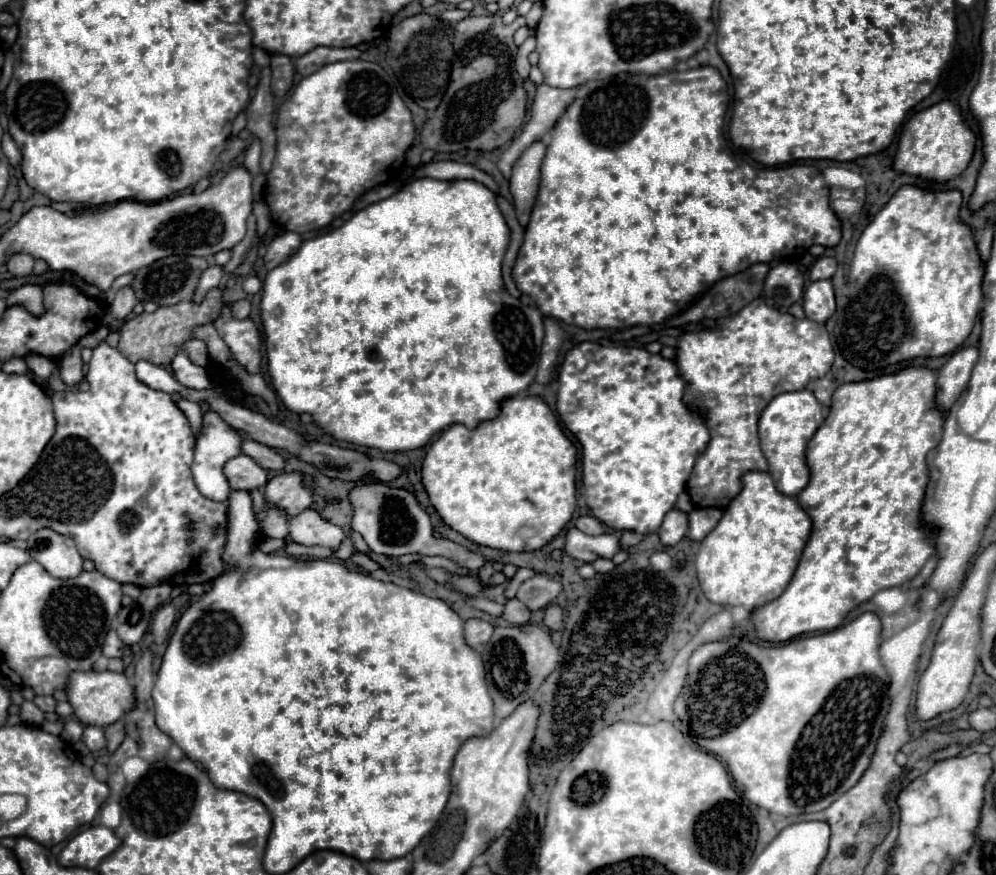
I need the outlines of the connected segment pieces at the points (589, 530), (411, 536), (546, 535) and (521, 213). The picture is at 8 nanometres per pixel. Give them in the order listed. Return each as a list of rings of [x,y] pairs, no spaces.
[[[580,517],[576,521],[576,527],[580,531],[584,531],[586,535],[602,535],[604,533],[604,527],[602,527],[602,523],[596,517]]]
[[[368,481],[358,483],[350,493],[348,501],[354,509],[352,515],[352,531],[360,533],[368,547],[378,555],[406,555],[406,553],[420,553],[420,555],[442,555],[450,561],[458,563],[466,569],[480,569],[486,561],[482,555],[464,549],[462,545],[446,539],[436,539],[432,521],[428,513],[420,507],[414,493],[398,487],[390,487],[382,481]]]
[[[540,397],[506,399],[500,415],[476,429],[450,425],[430,445],[422,463],[422,483],[442,521],[466,539],[500,551],[536,551],[548,545],[572,519],[576,509],[576,449]]]
[[[536,141],[534,145],[526,147],[520,159],[514,163],[510,175],[510,191],[514,195],[516,217],[522,227],[526,227],[536,199],[536,191],[540,183],[540,163],[544,159],[544,153],[546,153],[546,145],[542,141]]]

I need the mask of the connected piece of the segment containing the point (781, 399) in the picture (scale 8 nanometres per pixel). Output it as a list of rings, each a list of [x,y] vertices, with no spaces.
[[[806,389],[794,393],[782,393],[764,409],[758,423],[760,445],[768,459],[770,475],[774,477],[776,489],[782,495],[796,497],[808,485],[810,471],[806,467],[806,445],[810,437],[816,433],[816,429],[822,425],[822,421],[824,421],[822,405]]]

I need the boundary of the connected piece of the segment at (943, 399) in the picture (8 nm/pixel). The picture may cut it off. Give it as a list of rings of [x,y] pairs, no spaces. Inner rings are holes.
[[[962,347],[952,353],[952,357],[944,363],[944,367],[938,371],[936,381],[936,405],[938,409],[948,411],[954,401],[960,397],[964,387],[970,381],[972,367],[978,359],[978,347]]]

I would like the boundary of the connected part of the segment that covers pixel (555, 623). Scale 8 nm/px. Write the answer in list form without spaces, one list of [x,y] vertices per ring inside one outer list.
[[[548,605],[544,609],[544,625],[548,625],[552,631],[558,631],[564,621],[564,609],[560,605]]]

